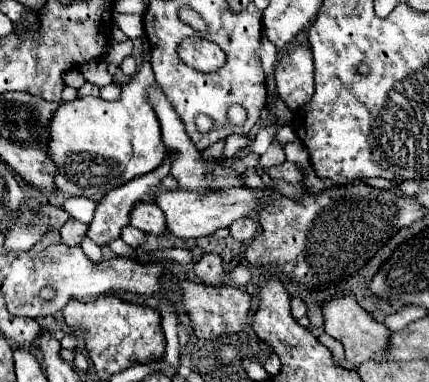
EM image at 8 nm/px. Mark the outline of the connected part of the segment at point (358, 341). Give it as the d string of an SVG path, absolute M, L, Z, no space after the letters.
M341 293L341 295L331 297L329 301L325 301L321 305L321 309L325 315L325 333L329 333L331 337L335 337L337 341L343 343L347 361L359 365L369 359L375 359L375 361L383 359L385 347L387 347L387 337L391 331L385 325L377 323L367 311L363 311L361 305L357 303L357 299L351 297L351 293Z

